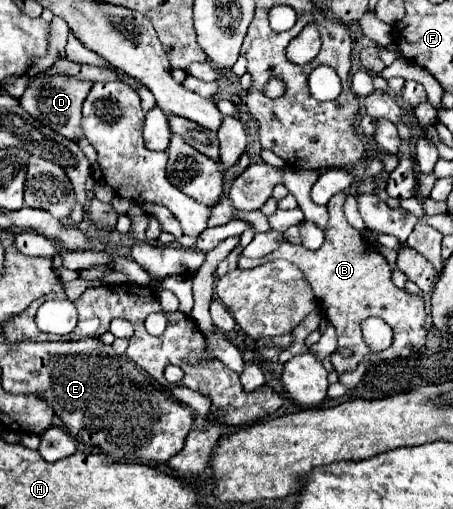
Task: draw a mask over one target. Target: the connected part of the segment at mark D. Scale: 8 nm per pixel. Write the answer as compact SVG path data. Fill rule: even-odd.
M36 74L24 96L20 98L20 106L30 112L30 116L36 116L42 124L48 124L48 128L60 132L62 136L68 136L70 140L76 140L82 136L80 132L80 118L82 118L82 102L86 100L88 92L92 88L92 82L86 80L76 80L66 74Z

